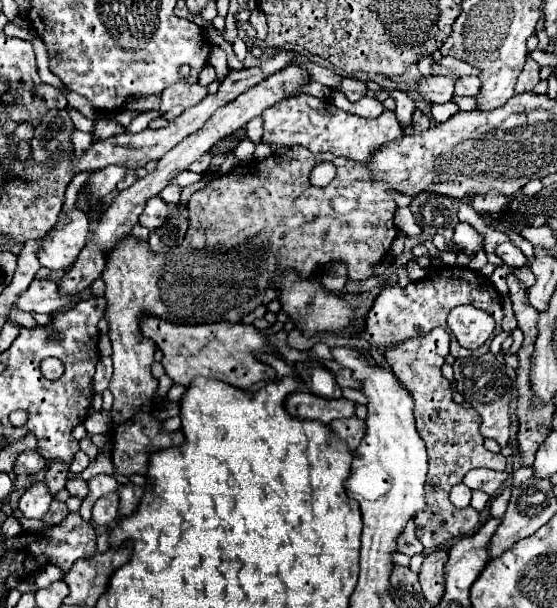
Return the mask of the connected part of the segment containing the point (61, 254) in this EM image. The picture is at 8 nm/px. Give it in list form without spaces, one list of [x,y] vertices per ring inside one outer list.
[[[89,172],[75,174],[65,190],[63,210],[69,214],[69,224],[61,230],[53,230],[39,250],[39,262],[51,270],[67,270],[77,260],[79,252],[89,240],[89,216],[83,210],[77,210],[77,184],[85,184]]]

